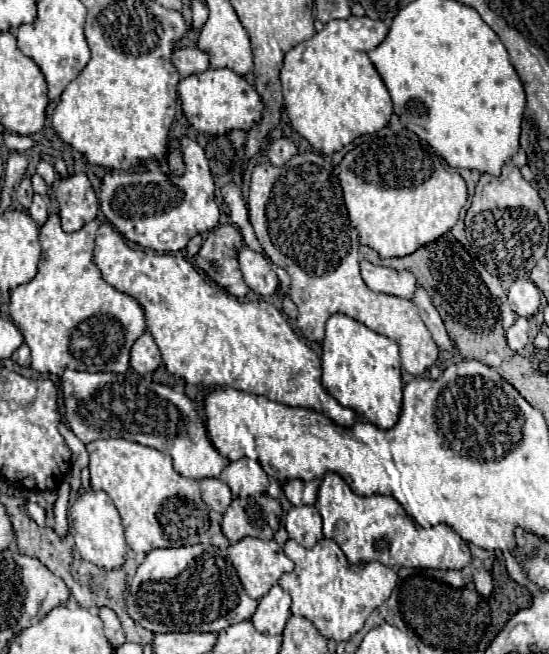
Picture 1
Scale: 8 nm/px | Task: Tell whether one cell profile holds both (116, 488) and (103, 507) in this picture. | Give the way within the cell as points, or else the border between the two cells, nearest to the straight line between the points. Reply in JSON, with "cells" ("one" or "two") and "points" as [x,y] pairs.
{"cells":"two","points":[[91,488],[105,491],[114,502],[114,507],[118,510],[121,522],[123,523],[124,535],[129,548]]}

